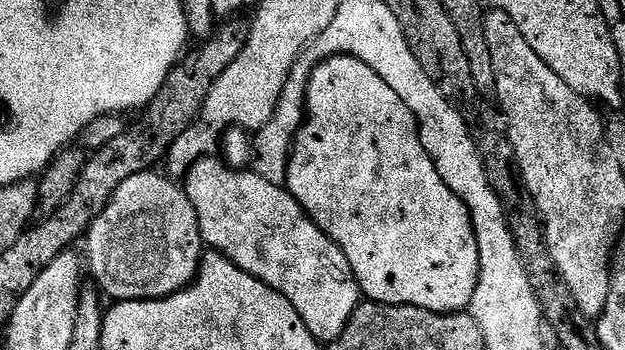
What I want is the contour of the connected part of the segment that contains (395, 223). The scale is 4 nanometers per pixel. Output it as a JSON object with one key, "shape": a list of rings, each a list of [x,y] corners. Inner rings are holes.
{"shape":[[[331,56],[314,68],[305,91],[303,123],[293,140],[293,151],[289,153],[289,168],[285,172],[284,187],[288,188],[289,193],[299,202],[305,215],[310,216],[341,247],[366,301],[374,304],[406,304],[432,312],[447,313],[464,312],[472,305],[481,267],[479,242],[475,238],[471,214],[460,198],[449,189],[447,182],[439,178],[435,162],[431,162],[427,150],[423,150],[417,120],[411,110],[403,106],[403,98],[399,98],[399,94],[395,94],[395,90],[391,90],[391,86],[387,86],[387,82],[383,82],[383,78],[375,74],[375,70],[371,70],[371,66],[359,62],[353,56]]]}

